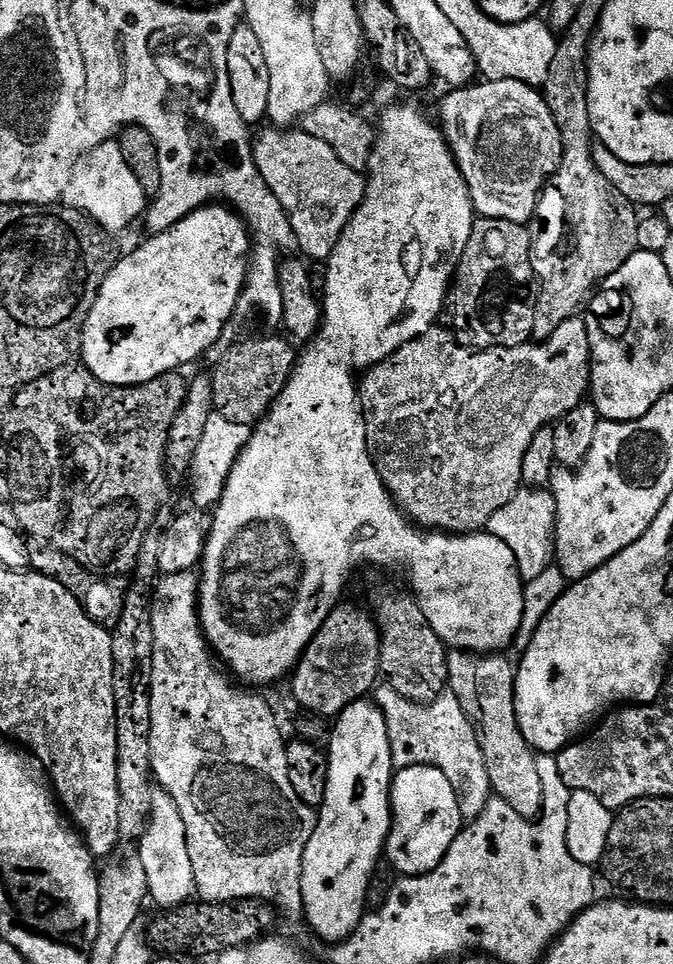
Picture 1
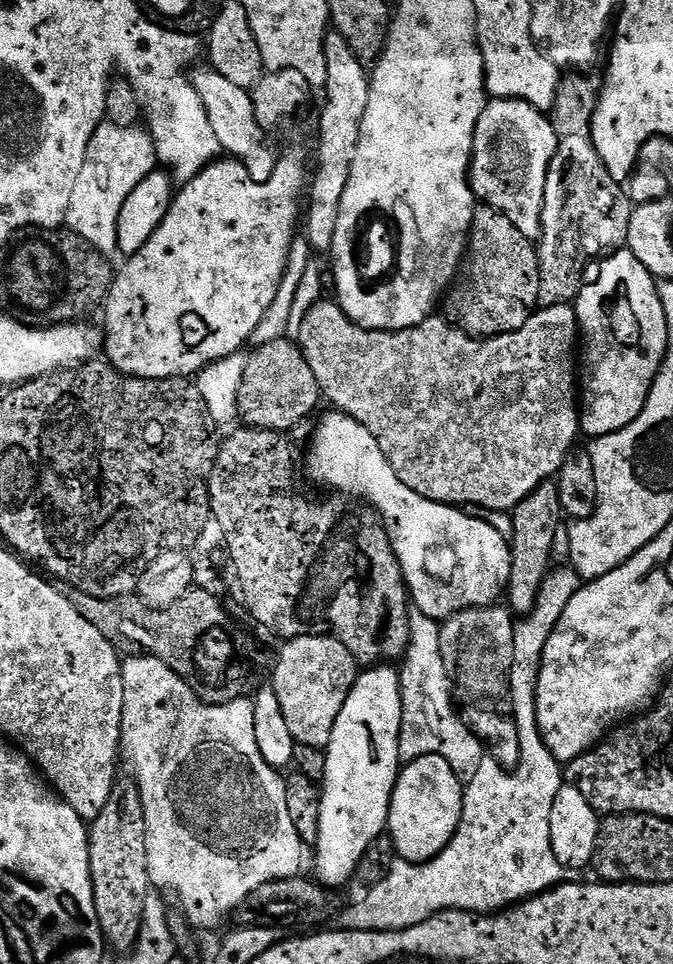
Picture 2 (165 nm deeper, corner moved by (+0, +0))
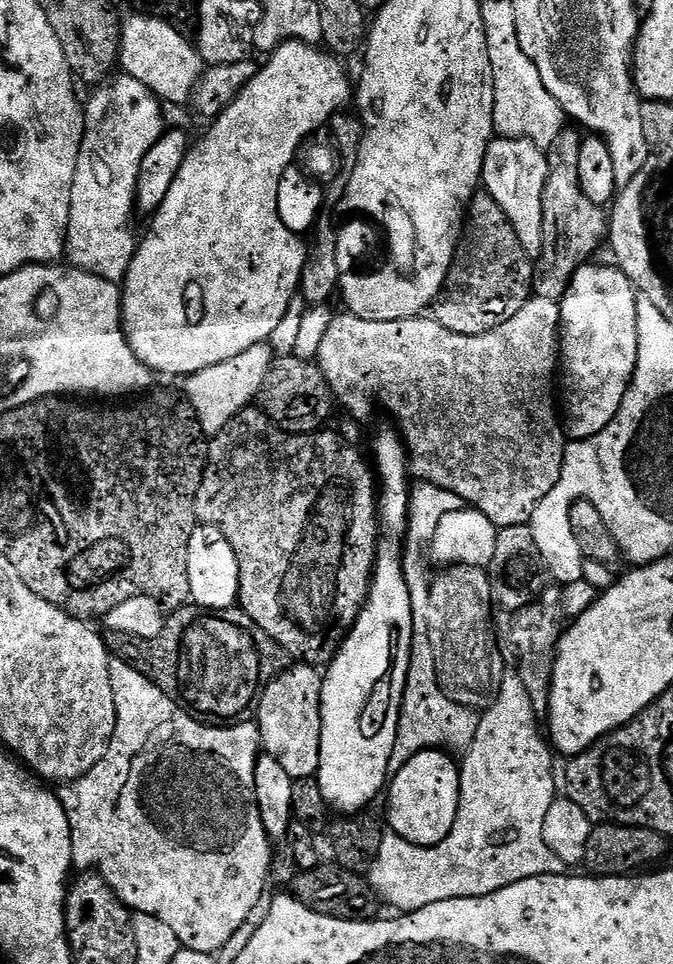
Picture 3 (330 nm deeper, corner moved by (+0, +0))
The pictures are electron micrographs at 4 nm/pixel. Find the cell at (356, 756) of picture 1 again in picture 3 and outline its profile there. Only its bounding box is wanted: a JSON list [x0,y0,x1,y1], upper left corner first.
[318,431,412,814]

